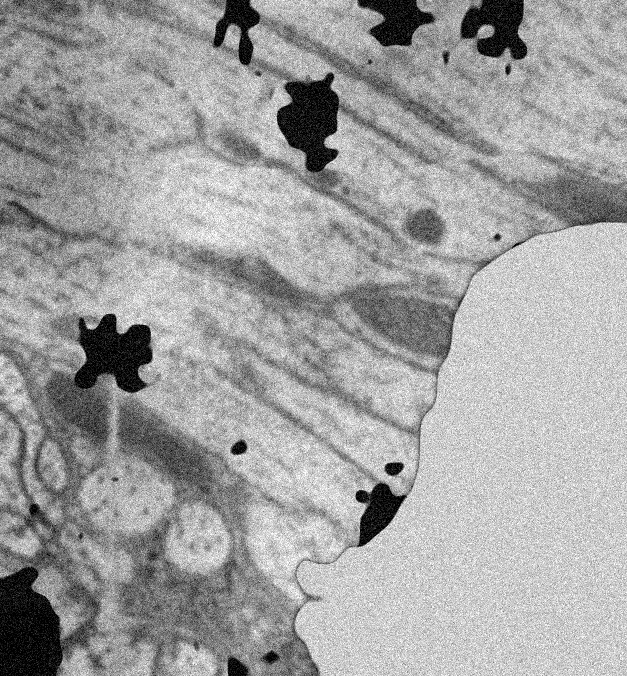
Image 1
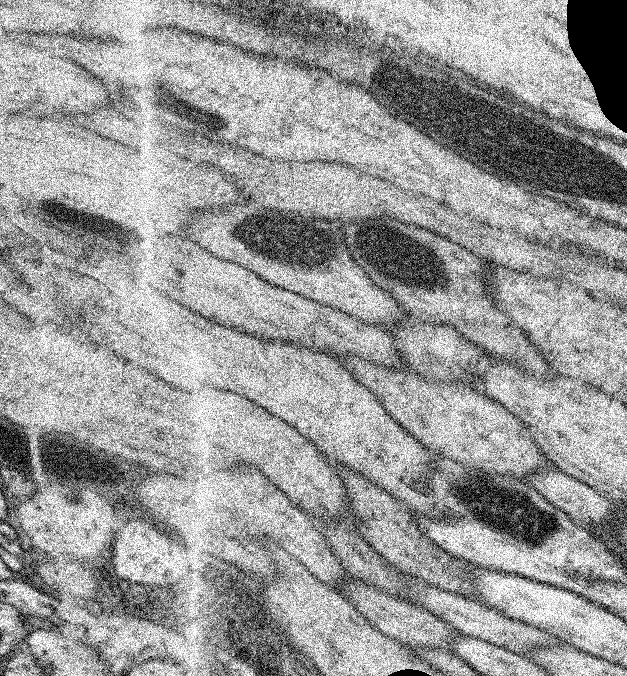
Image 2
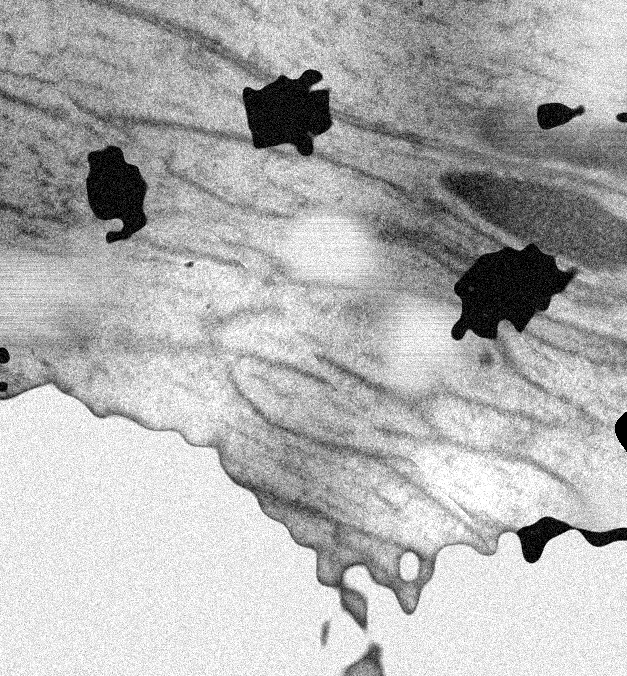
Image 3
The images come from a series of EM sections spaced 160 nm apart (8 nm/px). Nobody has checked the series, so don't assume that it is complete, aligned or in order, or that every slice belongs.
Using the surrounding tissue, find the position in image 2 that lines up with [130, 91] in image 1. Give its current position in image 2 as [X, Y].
[47, 76]

